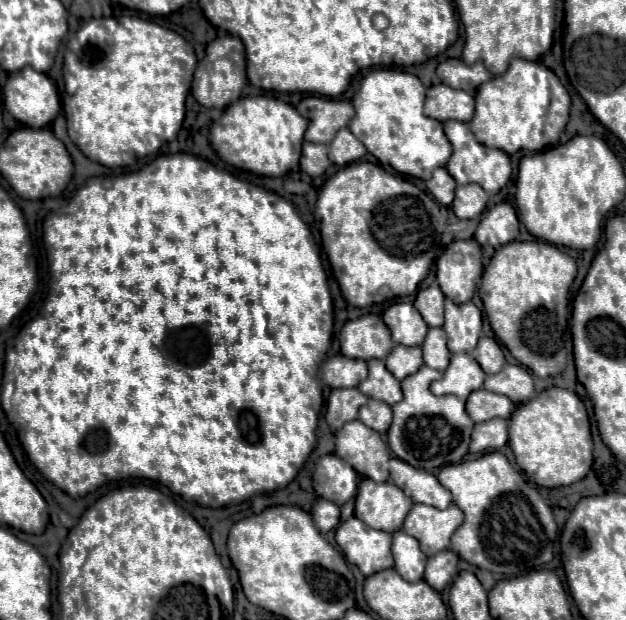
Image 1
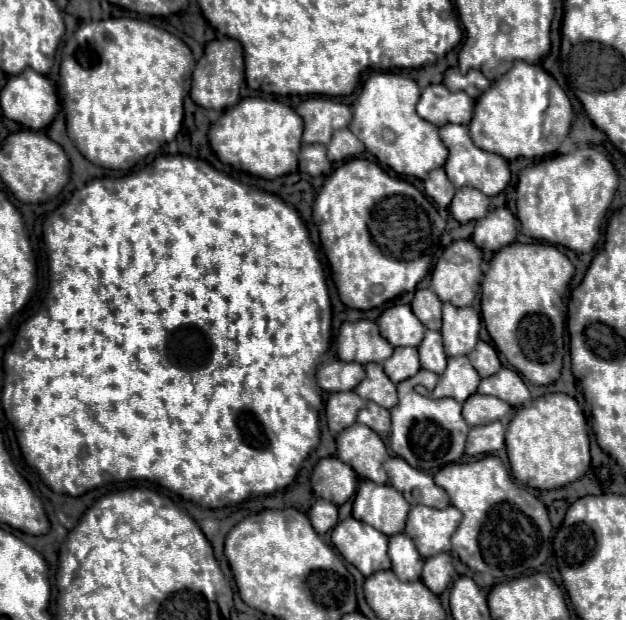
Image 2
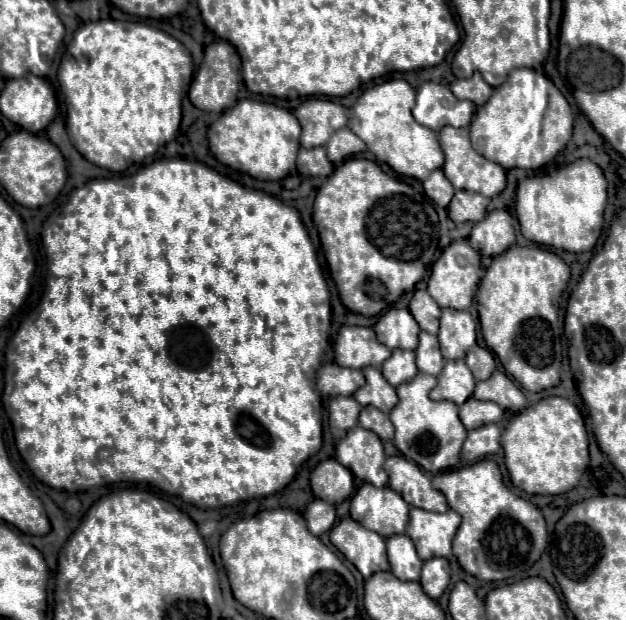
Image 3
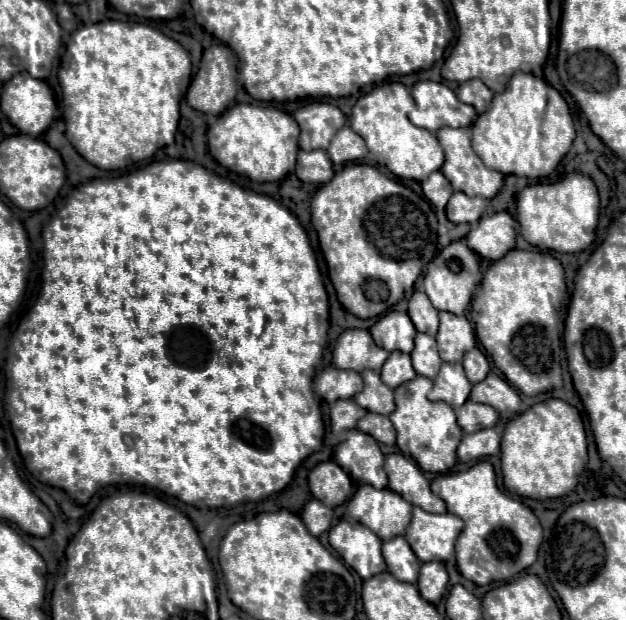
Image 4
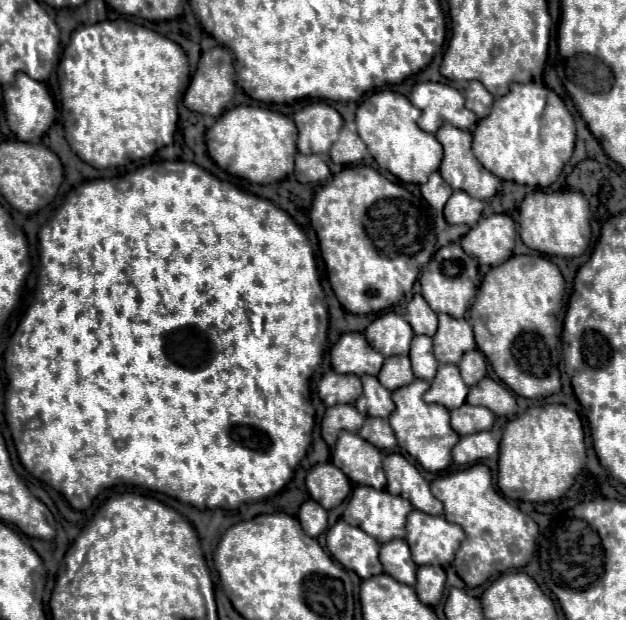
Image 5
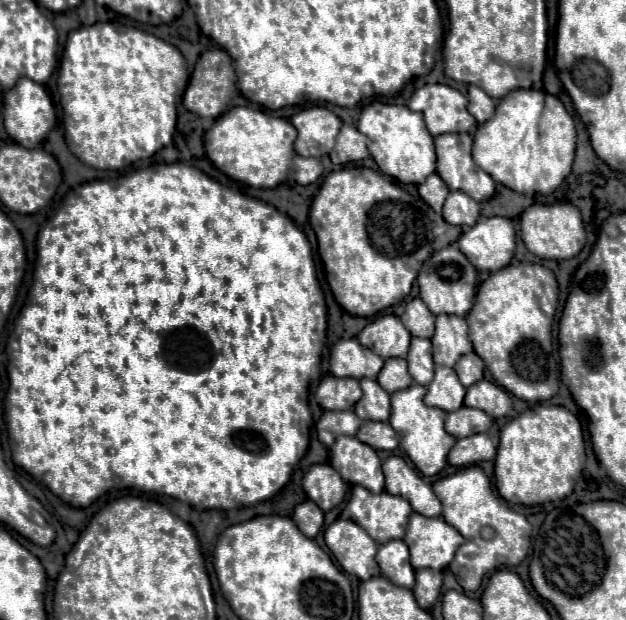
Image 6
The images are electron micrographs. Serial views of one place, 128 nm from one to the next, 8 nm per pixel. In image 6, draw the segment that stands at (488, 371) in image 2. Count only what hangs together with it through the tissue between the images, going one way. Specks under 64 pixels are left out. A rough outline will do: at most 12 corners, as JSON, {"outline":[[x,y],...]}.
{"outline":[[460,356],[454,370],[468,388],[484,376],[480,356]]}

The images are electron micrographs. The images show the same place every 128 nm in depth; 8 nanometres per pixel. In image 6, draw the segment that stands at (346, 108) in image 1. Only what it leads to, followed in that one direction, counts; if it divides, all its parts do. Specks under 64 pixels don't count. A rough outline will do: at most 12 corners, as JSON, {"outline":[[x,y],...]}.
{"outline":[[324,106],[290,120],[300,156],[334,148],[342,120]]}

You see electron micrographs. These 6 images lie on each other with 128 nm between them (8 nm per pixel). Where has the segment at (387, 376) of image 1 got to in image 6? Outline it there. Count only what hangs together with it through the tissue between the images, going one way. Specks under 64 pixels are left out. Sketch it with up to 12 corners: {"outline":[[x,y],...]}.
{"outline":[[360,380],[364,396],[354,408],[362,420],[388,420],[388,392]]}

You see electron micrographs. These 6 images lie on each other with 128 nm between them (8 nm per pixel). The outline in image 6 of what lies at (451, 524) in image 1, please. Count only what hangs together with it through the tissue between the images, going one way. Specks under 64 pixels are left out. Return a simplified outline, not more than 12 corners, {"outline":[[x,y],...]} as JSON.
{"outline":[[414,512],[404,542],[412,568],[444,570],[464,538]]}

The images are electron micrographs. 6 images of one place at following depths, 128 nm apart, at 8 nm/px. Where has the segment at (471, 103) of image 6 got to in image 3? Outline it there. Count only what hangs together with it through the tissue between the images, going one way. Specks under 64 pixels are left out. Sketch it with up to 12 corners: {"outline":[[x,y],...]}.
{"outline":[[482,76],[454,80],[452,94],[482,106],[490,94]]}

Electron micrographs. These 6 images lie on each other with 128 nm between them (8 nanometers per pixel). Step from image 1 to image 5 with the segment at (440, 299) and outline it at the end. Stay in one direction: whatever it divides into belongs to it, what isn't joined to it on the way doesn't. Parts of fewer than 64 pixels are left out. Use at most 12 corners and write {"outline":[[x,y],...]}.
{"outline":[[420,294],[404,318],[414,334],[434,336],[438,320]]}

